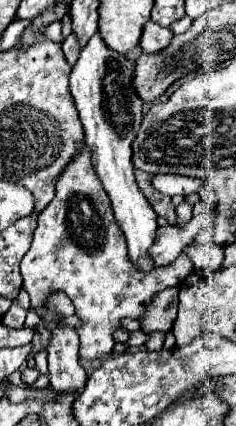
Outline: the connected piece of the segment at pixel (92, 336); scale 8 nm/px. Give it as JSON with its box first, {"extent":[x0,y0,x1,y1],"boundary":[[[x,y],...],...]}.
{"extent":[20,147,192,361],"boundary":[[[84,147],[82,153],[64,169],[60,179],[56,181],[56,197],[38,215],[38,227],[34,231],[34,239],[28,253],[22,257],[20,269],[24,277],[24,289],[30,295],[32,307],[40,307],[44,299],[54,291],[64,291],[70,297],[76,309],[76,317],[82,319],[82,325],[76,327],[76,333],[80,337],[80,357],[92,361],[110,357],[116,345],[114,331],[122,327],[122,319],[142,319],[146,309],[152,305],[154,295],[166,287],[180,285],[192,271],[192,263],[186,255],[182,255],[170,267],[158,267],[148,275],[140,275],[132,267],[132,263],[128,263],[124,233],[120,231],[120,227],[116,227],[110,199],[92,169],[88,147]]]}

